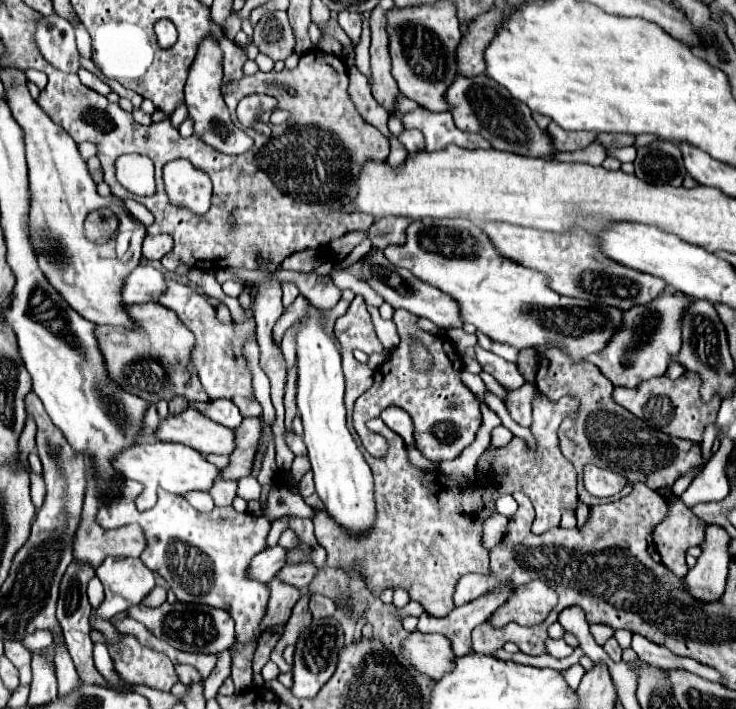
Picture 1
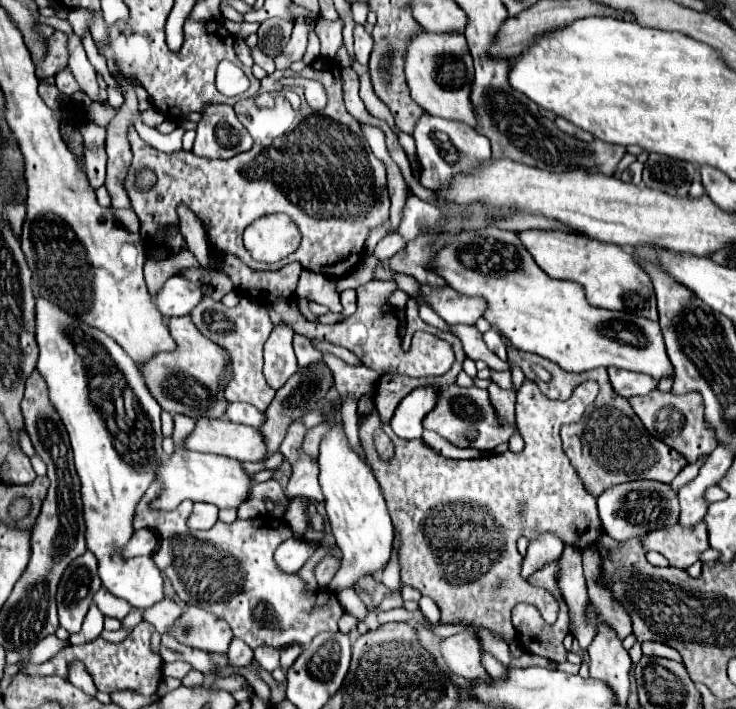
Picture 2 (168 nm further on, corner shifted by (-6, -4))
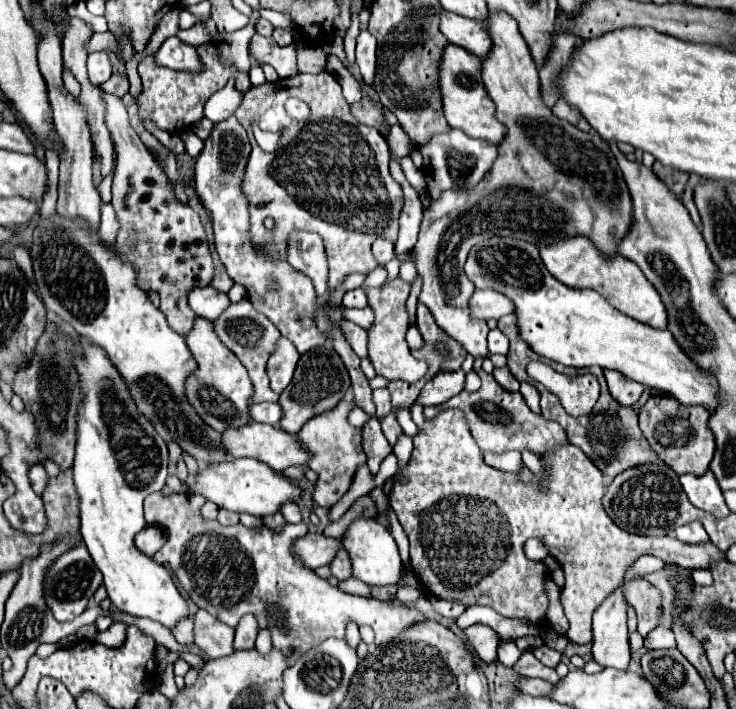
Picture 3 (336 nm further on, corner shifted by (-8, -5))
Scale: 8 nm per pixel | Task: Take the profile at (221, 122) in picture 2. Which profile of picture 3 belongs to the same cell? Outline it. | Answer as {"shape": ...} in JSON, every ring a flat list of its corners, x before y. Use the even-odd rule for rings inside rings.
{"shape":[[234,116,218,122,204,148,196,158,196,192,202,198,204,206,212,210,214,226,214,244,216,252,226,266,228,276,246,288,248,300,268,316,282,336,288,336,300,354,318,348,324,344,324,336,314,324,314,308,320,302,308,276,294,270,288,262,270,262,256,254,254,246,248,240,248,202,240,192,240,176,244,164,250,156,250,140,246,130,238,124]]}

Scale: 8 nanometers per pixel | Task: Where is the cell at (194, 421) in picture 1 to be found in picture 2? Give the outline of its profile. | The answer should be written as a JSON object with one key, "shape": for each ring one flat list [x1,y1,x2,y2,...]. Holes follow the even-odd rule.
{"shape":[[198,419,186,439,186,449,252,463,264,461,268,455,260,429,230,423,228,419]]}

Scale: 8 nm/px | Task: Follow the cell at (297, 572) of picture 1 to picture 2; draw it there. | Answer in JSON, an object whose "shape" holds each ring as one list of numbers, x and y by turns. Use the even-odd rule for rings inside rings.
{"shape":[[324,557,318,567,316,567,316,581,320,587,326,587,330,583,330,579,336,575,336,571,340,569,340,559,338,557]]}

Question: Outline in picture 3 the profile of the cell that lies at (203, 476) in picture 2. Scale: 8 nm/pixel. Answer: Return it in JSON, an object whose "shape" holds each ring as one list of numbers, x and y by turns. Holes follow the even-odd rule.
{"shape":[[236,458,220,464,208,464,204,470,198,470,196,476,190,476,188,494,200,494,224,510,248,512,264,518,278,512,280,504,296,502,300,498,300,488,258,460]]}

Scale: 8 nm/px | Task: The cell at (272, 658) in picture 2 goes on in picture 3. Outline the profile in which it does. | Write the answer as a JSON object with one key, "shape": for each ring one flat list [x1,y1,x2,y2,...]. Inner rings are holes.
{"shape":[[260,630,258,632,258,638,256,638,256,650,260,652,260,654,270,654,270,650,272,650,272,642,270,642,270,632,268,630]]}

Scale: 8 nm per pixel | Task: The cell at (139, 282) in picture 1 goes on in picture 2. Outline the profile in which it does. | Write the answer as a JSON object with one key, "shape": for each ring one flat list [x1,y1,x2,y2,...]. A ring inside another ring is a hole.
{"shape":[[182,275,170,277,154,297,154,303,162,315,178,317,190,315,190,311,202,301,202,289]]}

